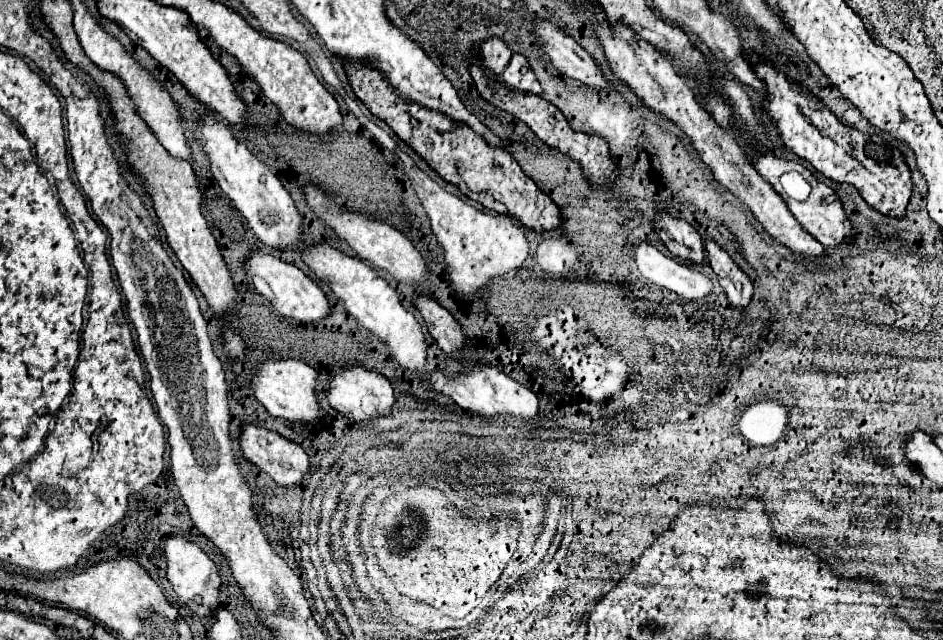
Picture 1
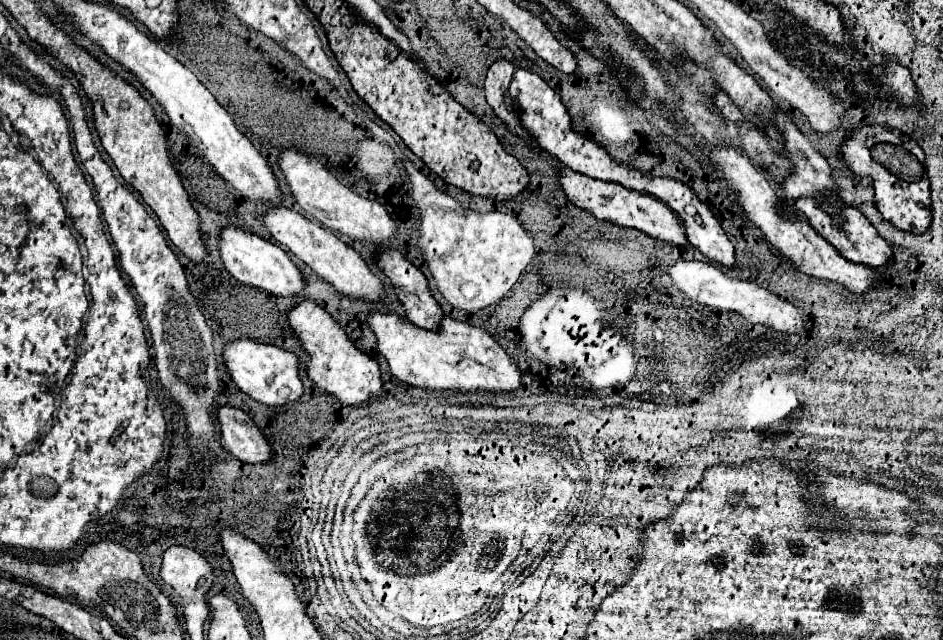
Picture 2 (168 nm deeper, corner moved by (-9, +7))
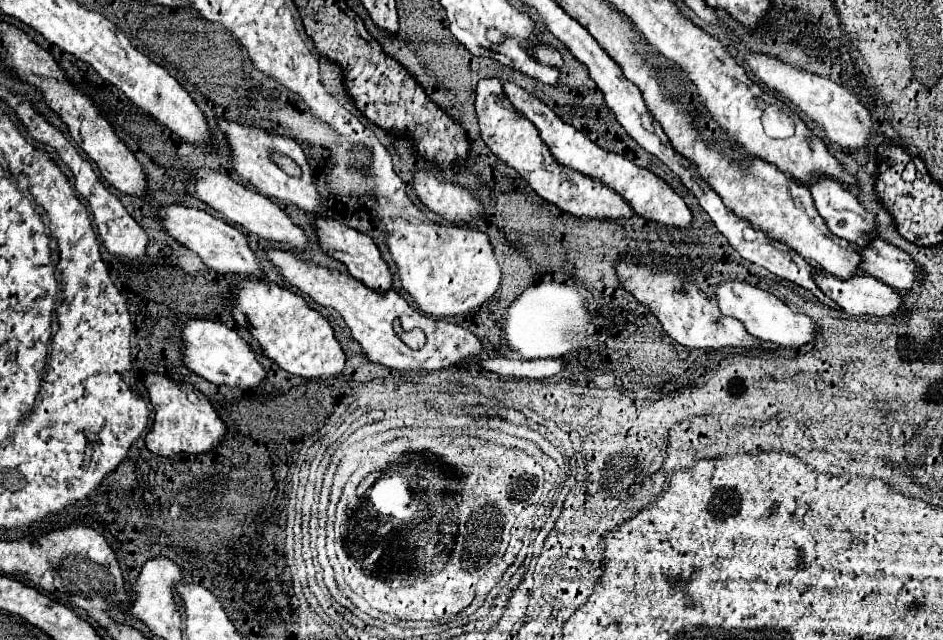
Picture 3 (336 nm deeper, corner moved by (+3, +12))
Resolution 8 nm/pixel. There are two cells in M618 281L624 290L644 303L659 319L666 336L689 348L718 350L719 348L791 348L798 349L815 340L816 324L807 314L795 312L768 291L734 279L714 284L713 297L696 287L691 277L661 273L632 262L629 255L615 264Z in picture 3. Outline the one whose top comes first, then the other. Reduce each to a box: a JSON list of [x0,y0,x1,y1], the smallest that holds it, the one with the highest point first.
[[615,255,778,350],[713,279,817,349]]

